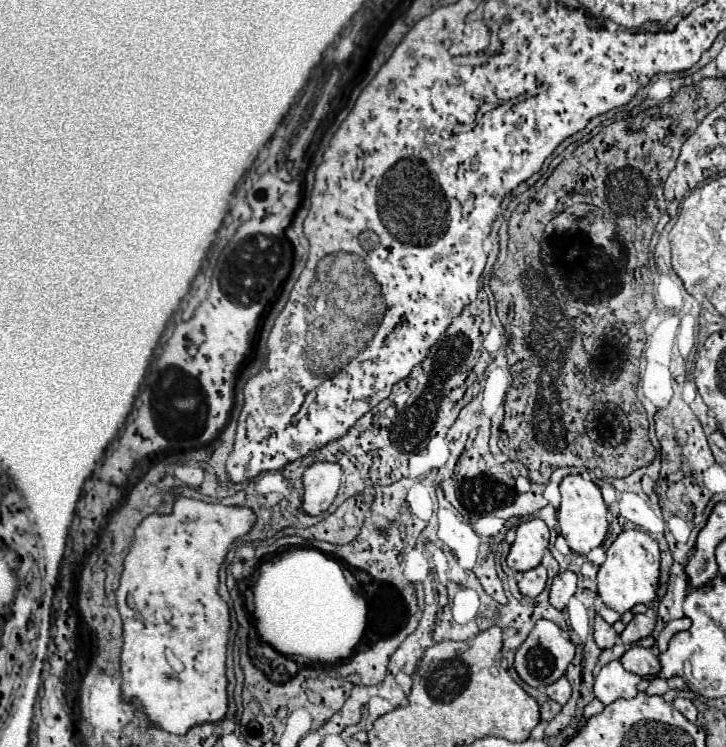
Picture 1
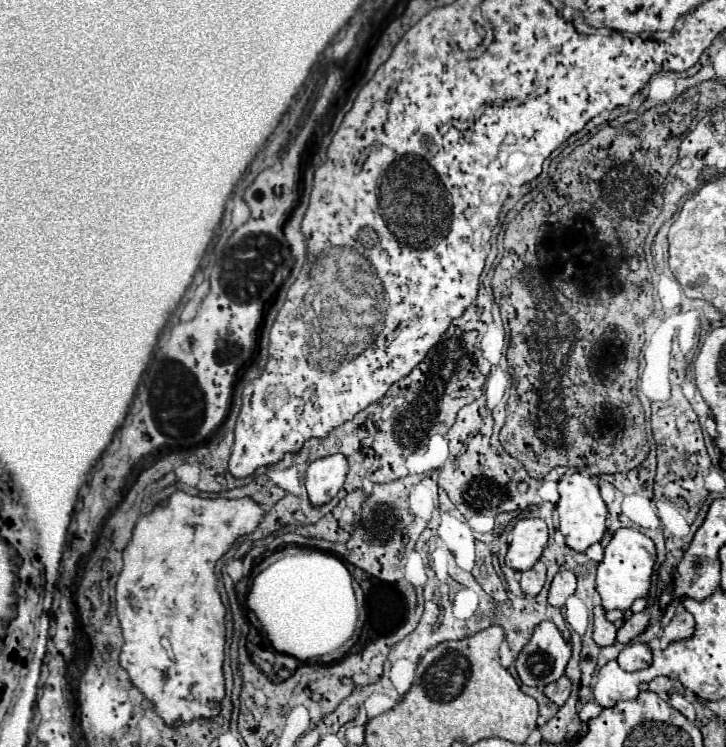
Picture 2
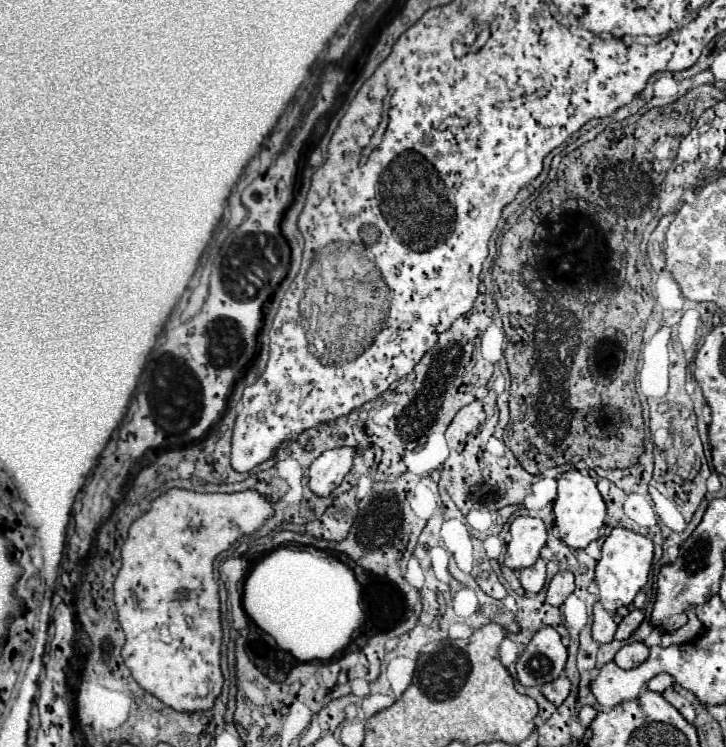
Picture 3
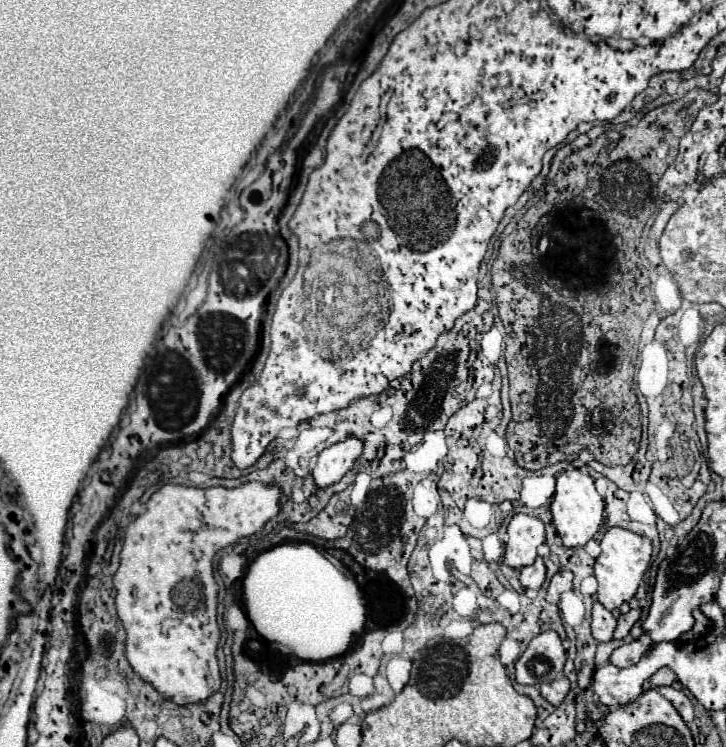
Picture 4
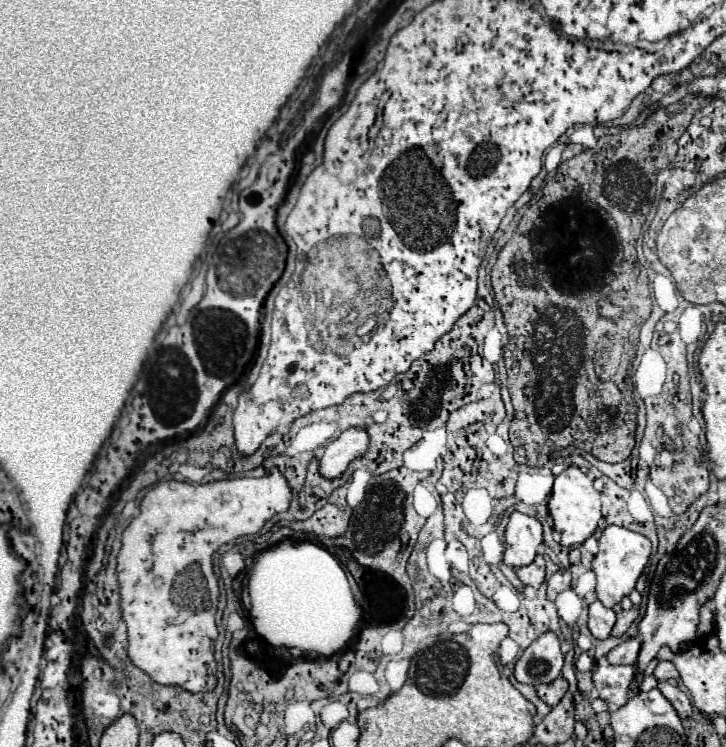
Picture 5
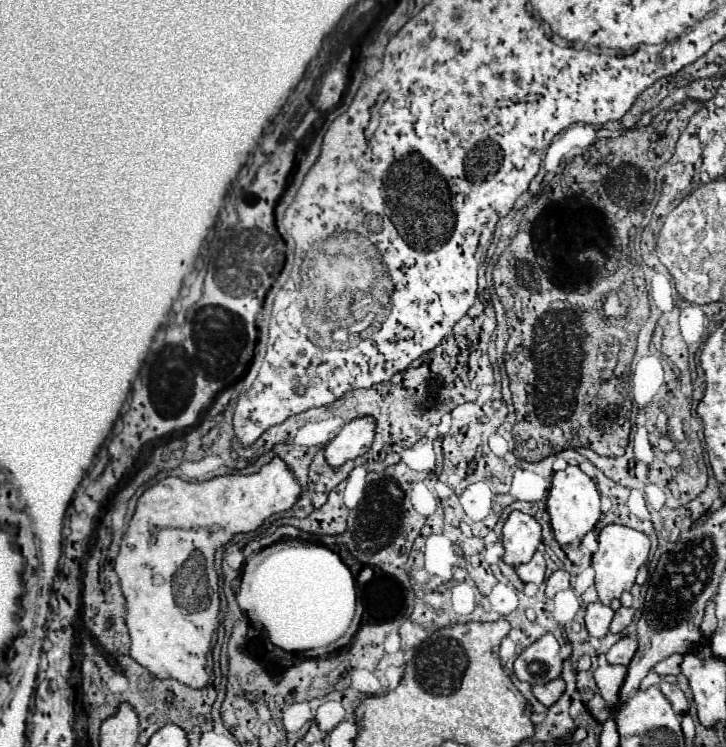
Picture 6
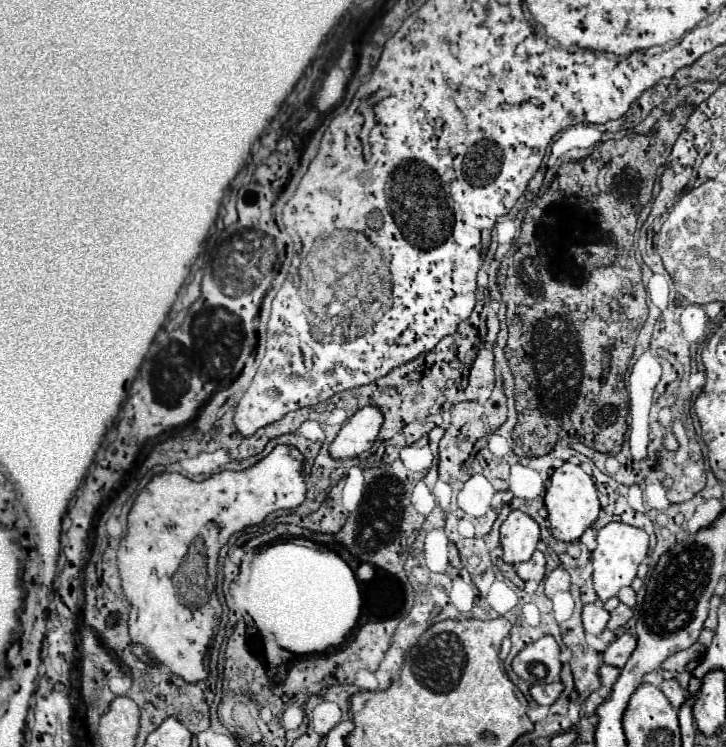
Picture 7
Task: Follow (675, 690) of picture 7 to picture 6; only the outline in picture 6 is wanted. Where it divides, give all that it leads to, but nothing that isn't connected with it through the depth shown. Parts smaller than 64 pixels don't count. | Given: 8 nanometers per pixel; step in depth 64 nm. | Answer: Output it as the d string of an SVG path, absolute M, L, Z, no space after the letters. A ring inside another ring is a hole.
M660 682L660 690L662 690L662 694L670 700L670 704L672 704L672 708L676 710L676 714L686 714L688 712L688 700L686 700L686 696L684 696L684 692L678 688L678 684L670 684L670 682Z

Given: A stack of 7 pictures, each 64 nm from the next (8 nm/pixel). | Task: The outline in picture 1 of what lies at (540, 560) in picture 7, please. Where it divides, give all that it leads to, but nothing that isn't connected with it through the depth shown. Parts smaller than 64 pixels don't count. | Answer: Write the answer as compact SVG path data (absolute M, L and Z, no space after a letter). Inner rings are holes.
M538 564L536 568L524 572L518 586L526 598L536 598L546 586L546 568L542 564Z

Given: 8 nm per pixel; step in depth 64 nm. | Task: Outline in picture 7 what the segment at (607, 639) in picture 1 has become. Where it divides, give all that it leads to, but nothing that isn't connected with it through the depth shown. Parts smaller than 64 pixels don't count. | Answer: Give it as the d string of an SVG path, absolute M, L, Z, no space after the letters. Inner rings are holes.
M586 604L582 608L582 624L584 624L584 630L590 632L590 634L600 634L604 628L606 628L606 622L608 622L610 614L598 604Z

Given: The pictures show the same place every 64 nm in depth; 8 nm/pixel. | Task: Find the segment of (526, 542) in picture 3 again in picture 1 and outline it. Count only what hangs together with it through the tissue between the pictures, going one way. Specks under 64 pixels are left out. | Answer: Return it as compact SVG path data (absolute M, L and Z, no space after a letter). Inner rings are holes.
M534 518L526 520L516 528L516 540L510 546L510 552L506 556L506 562L516 572L532 570L540 564L546 548L548 548L548 526Z

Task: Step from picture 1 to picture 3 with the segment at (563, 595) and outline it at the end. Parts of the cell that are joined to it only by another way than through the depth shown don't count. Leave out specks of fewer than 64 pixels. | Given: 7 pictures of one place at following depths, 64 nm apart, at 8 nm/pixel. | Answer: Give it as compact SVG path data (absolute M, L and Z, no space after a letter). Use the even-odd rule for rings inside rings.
M562 570L552 578L552 582L546 590L546 594L548 594L546 602L552 606L562 606L566 596L572 592L574 592L574 574L570 570Z

